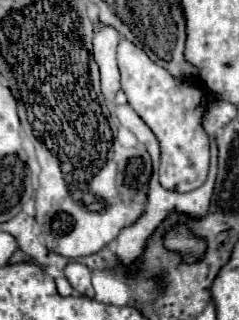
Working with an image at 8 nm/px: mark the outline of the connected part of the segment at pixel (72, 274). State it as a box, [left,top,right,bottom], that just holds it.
[64,261,94,297]

